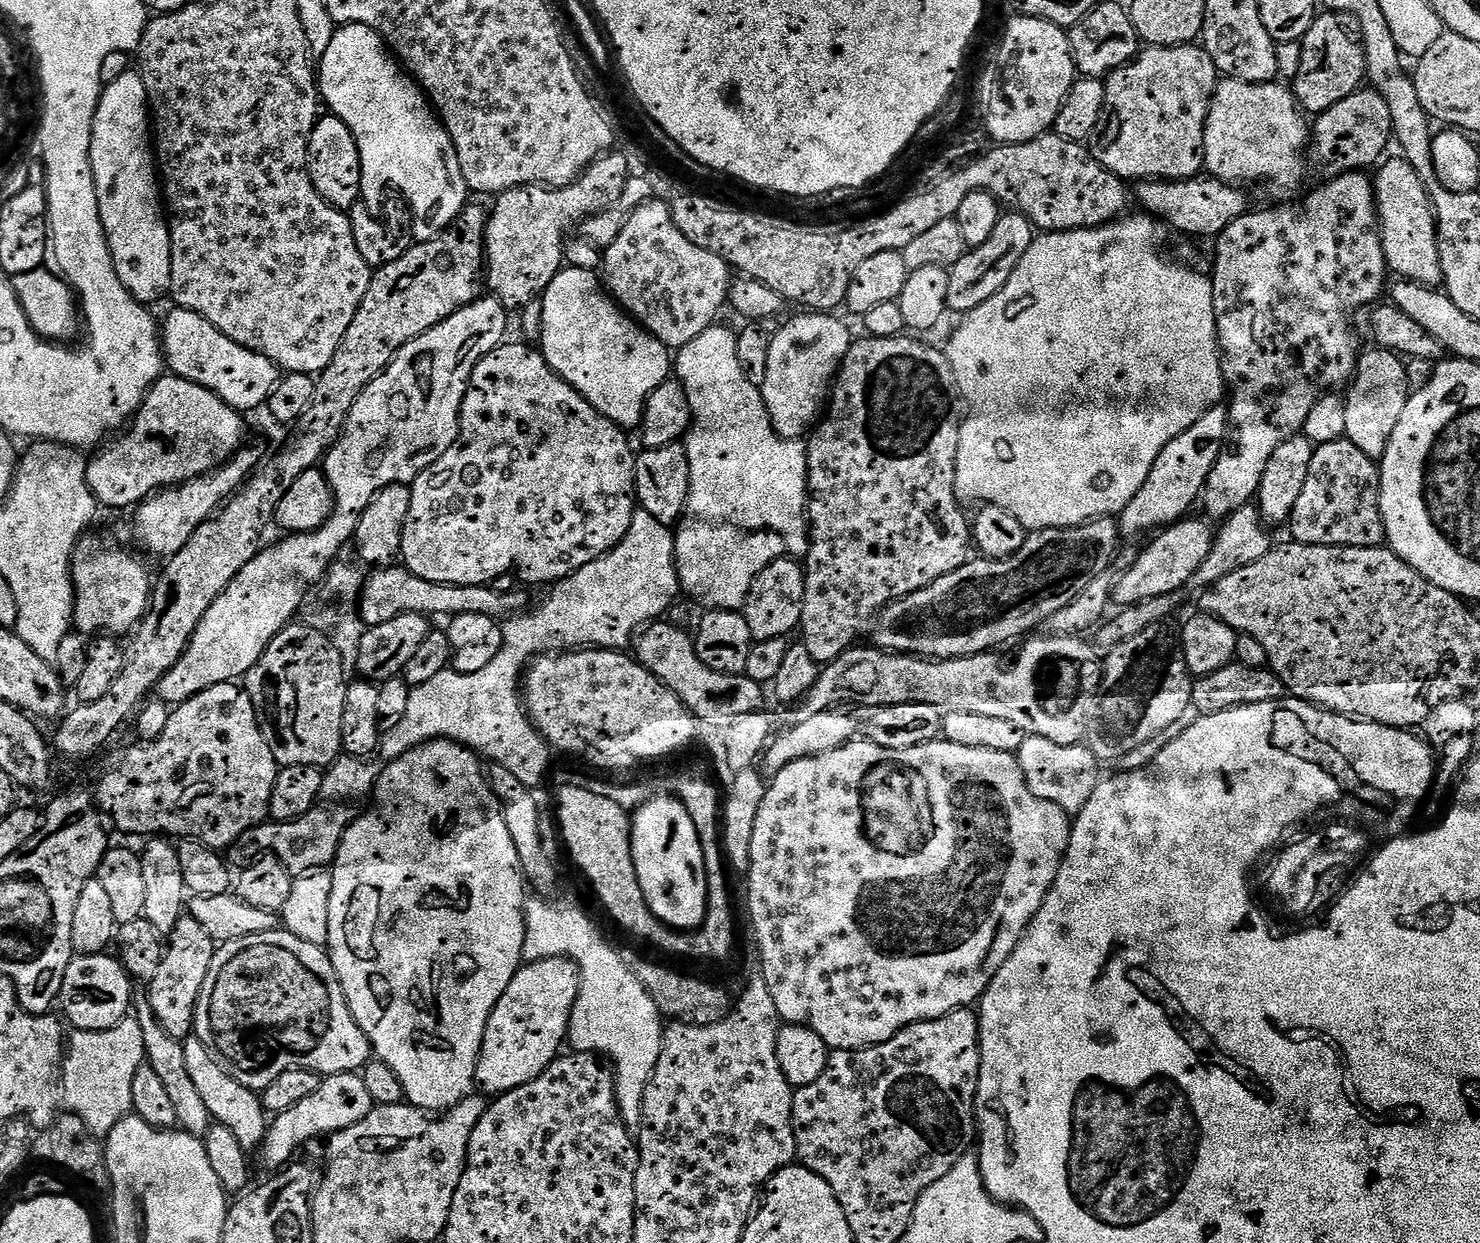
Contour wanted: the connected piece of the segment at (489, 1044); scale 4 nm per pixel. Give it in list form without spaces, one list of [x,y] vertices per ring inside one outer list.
[[[567,956],[534,960],[521,966],[486,1022],[475,1087],[485,1097],[495,1098],[534,1082],[561,1055],[560,1047],[565,1047],[568,1023],[579,994],[580,966]]]

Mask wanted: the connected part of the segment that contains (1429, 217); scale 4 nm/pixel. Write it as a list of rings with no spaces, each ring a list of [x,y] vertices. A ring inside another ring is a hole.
[[[1403,158],[1385,159],[1375,169],[1376,213],[1380,216],[1380,241],[1386,254],[1389,273],[1414,284],[1436,286],[1444,279],[1438,254],[1436,212],[1428,195],[1427,183],[1418,178],[1414,166]]]

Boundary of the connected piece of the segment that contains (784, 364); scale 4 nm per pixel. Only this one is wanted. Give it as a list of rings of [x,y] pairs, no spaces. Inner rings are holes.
[[[809,311],[800,315],[804,316],[796,316],[793,320],[786,321],[776,333],[771,333],[768,341],[770,359],[766,361],[766,382],[759,389],[764,395],[772,419],[772,429],[784,440],[804,440],[817,427],[829,403],[830,389],[836,373],[854,343],[854,335],[852,336],[851,330],[839,320],[839,315]]]

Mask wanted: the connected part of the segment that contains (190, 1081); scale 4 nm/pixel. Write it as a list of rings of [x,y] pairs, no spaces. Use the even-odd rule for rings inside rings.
[[[140,998],[135,1001],[134,1018],[138,1022],[138,1026],[142,1026],[146,1063],[158,1073],[158,1078],[162,1081],[167,1096],[170,1097],[170,1103],[174,1105],[177,1125],[191,1136],[201,1138],[207,1136],[214,1121],[210,1110],[206,1110],[206,1101],[200,1097],[198,1089],[194,1086],[194,1078],[190,1078],[190,1074],[186,1074],[186,1054],[183,1043],[170,1038],[170,1034],[166,1034],[166,1030],[154,1016],[154,1010],[148,1005],[147,999]]]

